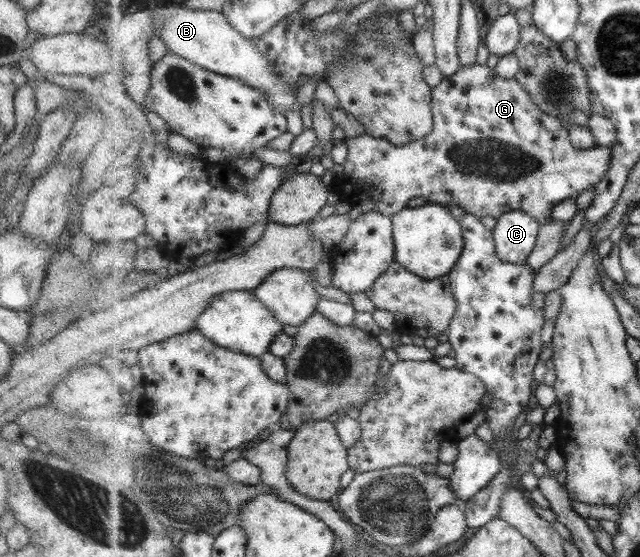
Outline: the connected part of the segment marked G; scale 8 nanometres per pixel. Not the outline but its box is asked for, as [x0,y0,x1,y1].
[331,64,613,225]

